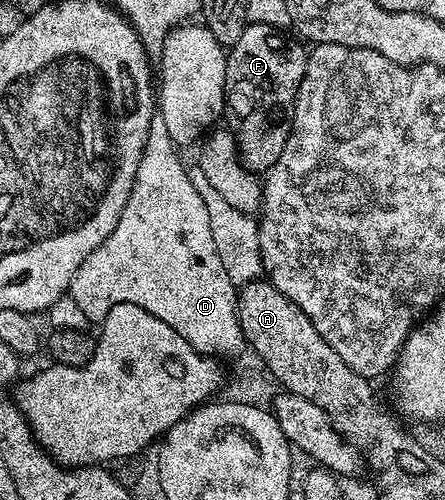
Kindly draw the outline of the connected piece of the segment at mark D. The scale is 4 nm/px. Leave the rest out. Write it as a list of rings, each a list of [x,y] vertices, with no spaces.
[[[159,114],[154,115],[151,126],[147,130],[147,142],[143,146],[143,154],[139,158],[139,170],[135,174],[135,182],[131,186],[127,206],[123,206],[123,214],[119,218],[115,230],[111,230],[111,234],[107,234],[103,243],[95,250],[91,250],[91,254],[87,254],[87,258],[83,258],[83,266],[79,266],[79,270],[75,270],[75,278],[71,278],[69,283],[68,295],[73,296],[75,303],[91,322],[104,320],[111,306],[134,304],[151,314],[155,314],[155,318],[167,322],[167,326],[171,326],[171,330],[175,330],[175,334],[182,336],[201,355],[214,358],[222,358],[221,356],[233,358],[246,347],[245,335],[237,317],[238,289],[235,286],[262,279],[265,270],[261,257],[261,247],[259,246],[259,234],[257,233],[258,221],[250,213],[235,210],[235,206],[231,206],[231,202],[227,202],[227,198],[223,198],[223,194],[219,194],[219,190],[215,190],[215,186],[211,186],[210,180],[204,176],[201,167],[193,166],[193,169],[188,172],[181,165],[181,156],[177,152],[180,152],[178,145],[173,143],[171,134],[167,134],[167,125],[163,123],[163,118]]]

